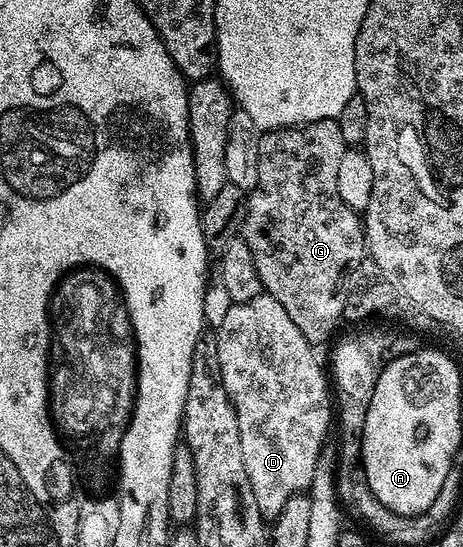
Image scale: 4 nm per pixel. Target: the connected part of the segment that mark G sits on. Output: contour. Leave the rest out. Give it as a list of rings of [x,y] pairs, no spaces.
[[[334,119],[261,132],[258,183],[247,194],[247,205],[238,230],[246,247],[250,247],[261,290],[282,303],[294,327],[298,327],[298,331],[302,331],[314,347],[320,347],[323,341],[333,340],[346,303],[344,278],[366,257],[361,214],[346,207],[346,203],[342,203],[342,195],[338,195],[338,163],[345,148],[342,131],[338,131],[338,123]]]

